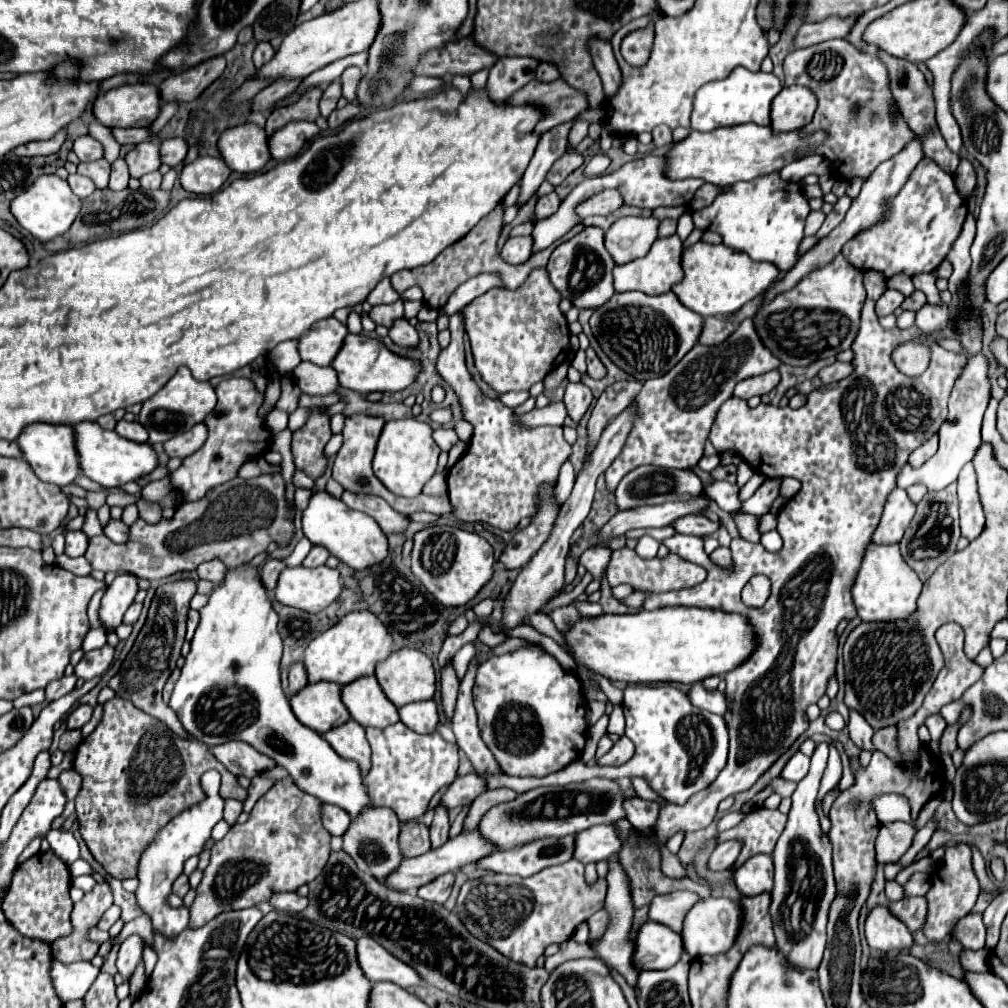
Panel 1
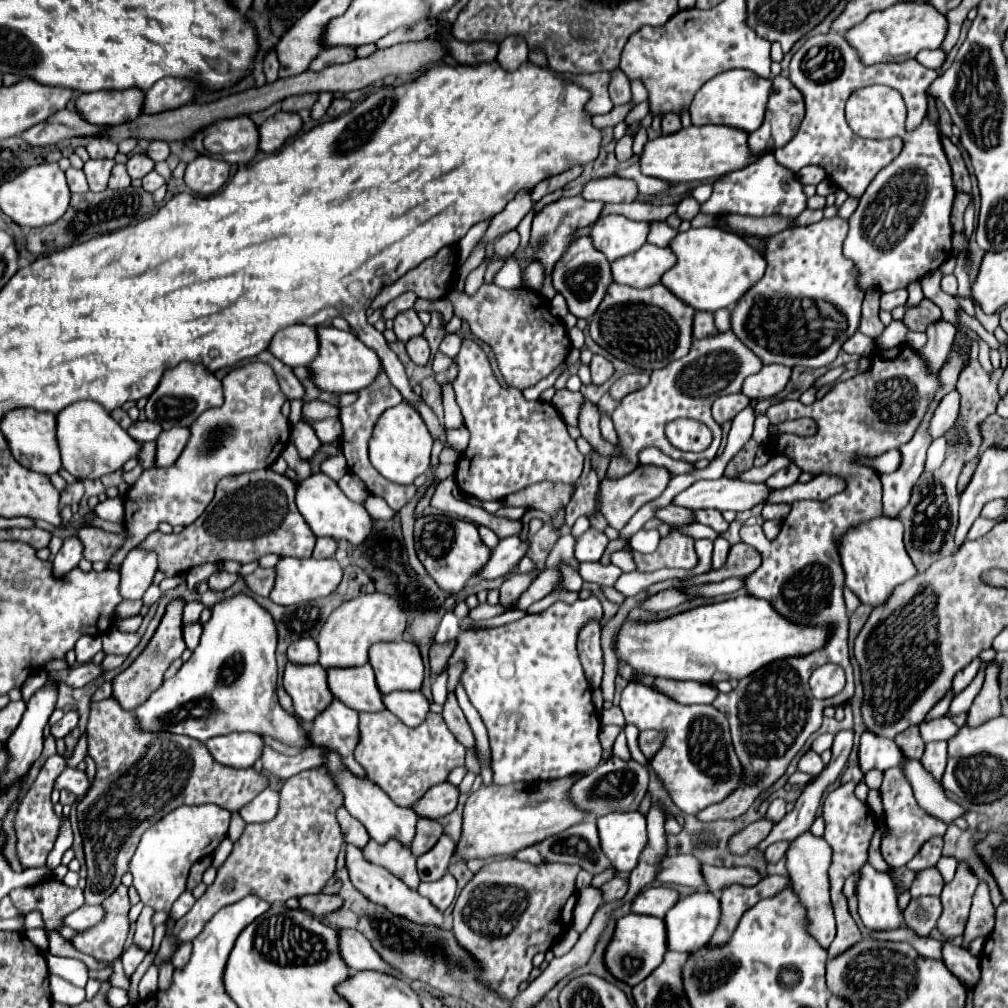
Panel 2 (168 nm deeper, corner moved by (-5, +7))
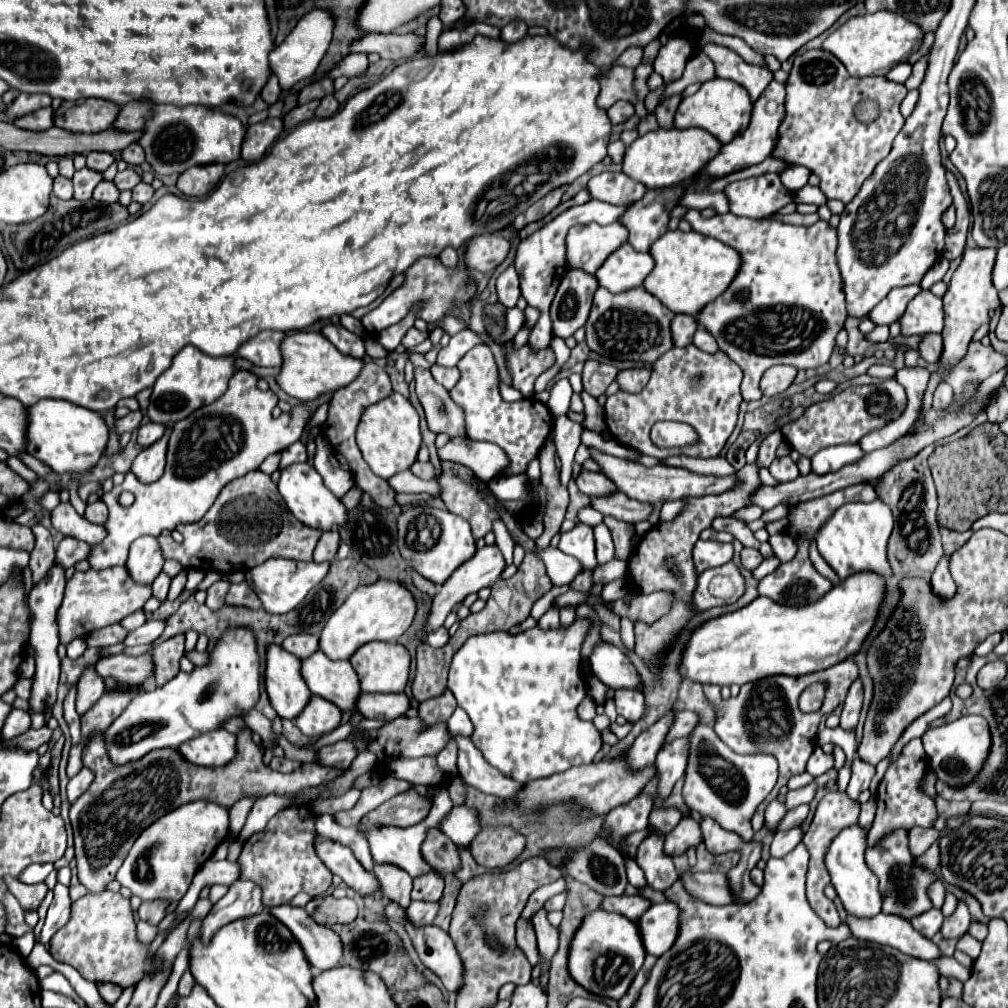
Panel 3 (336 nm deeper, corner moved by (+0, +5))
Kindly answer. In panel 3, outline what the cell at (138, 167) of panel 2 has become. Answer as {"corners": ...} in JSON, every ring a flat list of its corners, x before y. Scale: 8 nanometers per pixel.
{"corners":[[128,167,128,169,120,171,120,173,114,177,114,183,118,185,120,191,124,191,124,189,132,189,134,185,138,185,140,179,142,179,142,177,140,177,132,167]]}

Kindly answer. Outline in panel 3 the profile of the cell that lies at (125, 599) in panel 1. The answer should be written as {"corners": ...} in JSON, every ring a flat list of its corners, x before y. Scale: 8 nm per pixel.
{"corners":[[142,537,132,543,126,559,126,569,128,569,128,575,134,579,134,583,150,585,160,575,162,565,164,565,164,559,156,539]]}

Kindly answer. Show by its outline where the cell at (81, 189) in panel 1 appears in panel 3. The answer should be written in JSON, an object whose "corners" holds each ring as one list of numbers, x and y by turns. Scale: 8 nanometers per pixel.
{"corners":[[58,175,58,177,54,179,54,195,56,195,56,197,60,197,60,199,70,199,70,197,74,197,72,179]]}

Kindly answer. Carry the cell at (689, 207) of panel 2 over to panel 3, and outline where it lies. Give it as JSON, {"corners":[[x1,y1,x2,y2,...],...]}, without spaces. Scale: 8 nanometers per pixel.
{"corners":[[688,209,682,219,686,219,694,231,734,247,744,259,734,283,698,315,700,325,704,325,716,337,718,347,742,367,742,399,746,403,760,399,758,381,772,365,792,365,796,369,816,369,826,365,832,349,836,347,836,335,848,317,846,295,842,291,842,279,836,265,836,229,822,219,810,227,794,227,770,219,746,219,732,213,704,219,696,209]]}

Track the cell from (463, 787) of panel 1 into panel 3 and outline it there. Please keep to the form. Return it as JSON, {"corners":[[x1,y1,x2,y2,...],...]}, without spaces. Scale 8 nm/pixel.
{"corners":[[410,789,406,793,400,793,392,797,390,801,382,803,378,809,370,811,364,819,360,829,364,831,368,825,398,825,398,827,410,827,428,817,432,809,432,799,420,795,418,791]]}

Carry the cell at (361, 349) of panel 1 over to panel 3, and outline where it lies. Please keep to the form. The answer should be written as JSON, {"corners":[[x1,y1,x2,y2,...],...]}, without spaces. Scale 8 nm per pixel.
{"corners":[[298,331,286,335,282,351,284,351,284,363,276,381,282,387,282,391,302,401,318,399,322,395,334,395,338,389,350,385,364,367,362,359,338,351,322,333,316,331]]}

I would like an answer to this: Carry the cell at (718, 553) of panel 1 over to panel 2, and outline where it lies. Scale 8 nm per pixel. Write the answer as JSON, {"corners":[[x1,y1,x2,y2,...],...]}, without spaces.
{"corners":[[737,543,729,551,725,567,705,573,703,579,705,579,705,583,715,583,715,581,723,581,727,577,747,577,753,571,757,571,759,565,761,565,761,555,753,547,749,547,745,543]]}

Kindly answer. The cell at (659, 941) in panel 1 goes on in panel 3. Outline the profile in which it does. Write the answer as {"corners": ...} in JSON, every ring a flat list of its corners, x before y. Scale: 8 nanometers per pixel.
{"corners":[[598,909,594,915,586,917,586,923,582,923,578,935,574,935,574,943,570,945,570,975,574,975,576,983,600,997,620,999,642,969,644,957,646,949,638,923,624,915]]}

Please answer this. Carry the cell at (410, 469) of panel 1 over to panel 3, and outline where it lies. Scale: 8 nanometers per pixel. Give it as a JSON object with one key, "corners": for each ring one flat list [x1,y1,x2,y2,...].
{"corners":[[394,393,390,395,390,399,370,405,364,411,358,431,356,431,356,441,372,473,382,479,390,479,392,475,410,469,418,457,418,451,422,445,418,413,406,397,402,397,400,393]]}

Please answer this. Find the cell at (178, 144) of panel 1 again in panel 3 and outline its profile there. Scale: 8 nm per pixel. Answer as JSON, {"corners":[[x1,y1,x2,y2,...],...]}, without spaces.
{"corners":[[132,143,130,147,126,147,122,151,122,159,128,163,128,165,144,165,146,163,146,153,144,149,140,147,140,143]]}

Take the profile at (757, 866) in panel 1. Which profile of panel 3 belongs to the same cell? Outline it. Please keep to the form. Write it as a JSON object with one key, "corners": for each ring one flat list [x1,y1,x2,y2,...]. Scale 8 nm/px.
{"corners":[[794,827,790,831,780,831,774,835,774,841,770,845,770,857,784,857,788,851,792,851,802,841,800,827]]}

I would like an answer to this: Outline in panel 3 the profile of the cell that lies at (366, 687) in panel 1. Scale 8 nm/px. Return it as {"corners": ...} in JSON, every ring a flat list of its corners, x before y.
{"corners":[[316,651,310,659,302,661,302,677,306,679,306,683,314,695,332,701,342,711,356,709,362,689,360,689,360,679,358,679,354,667,350,665,350,661,332,661,332,659,326,659,326,655,322,655,322,651]]}

